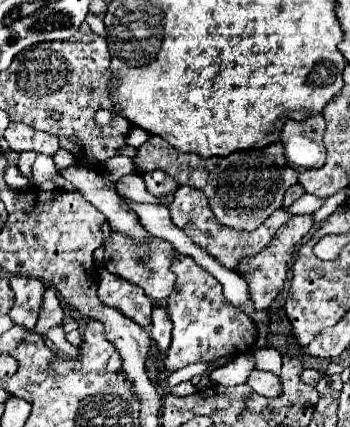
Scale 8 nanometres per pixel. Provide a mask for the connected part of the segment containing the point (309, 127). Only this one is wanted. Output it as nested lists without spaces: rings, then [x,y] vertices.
[[[321,114],[311,116],[305,122],[289,120],[285,124],[281,132],[281,144],[291,168],[303,172],[311,168],[321,168],[325,164],[323,132],[325,118]]]

